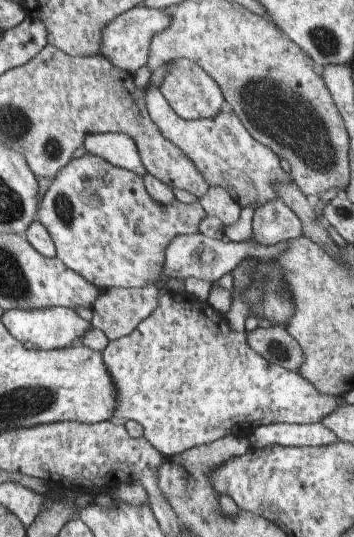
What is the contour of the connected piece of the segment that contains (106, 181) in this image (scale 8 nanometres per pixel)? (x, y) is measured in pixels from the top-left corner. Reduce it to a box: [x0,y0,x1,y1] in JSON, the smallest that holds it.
[35,154,205,293]

